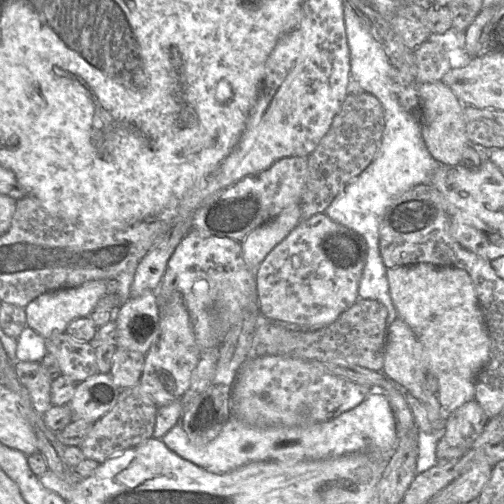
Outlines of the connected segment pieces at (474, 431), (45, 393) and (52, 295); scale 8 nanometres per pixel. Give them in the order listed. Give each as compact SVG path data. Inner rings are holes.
M475 399L463 404L458 409L448 414L445 421L443 436L436 448L437 463L447 462L463 456L473 445L474 441L483 432L489 418Z
M15 361L15 373L25 387L32 401L35 411L43 415L52 407L51 383L52 379L40 362Z
M93 280L75 288L59 289L43 293L29 302L25 307L27 326L47 339L55 332L65 332L73 320L88 317L95 310L97 303L106 295L107 283Z

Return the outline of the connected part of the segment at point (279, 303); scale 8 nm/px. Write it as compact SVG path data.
M324 212L311 216L301 221L259 265L256 274L256 285L258 294L258 304L261 314L270 321L275 321L288 327L294 327L300 330L318 330L333 323L345 310L351 307L358 299L358 287L362 272L366 263L367 244L365 239L355 231L339 223L334 222Z

